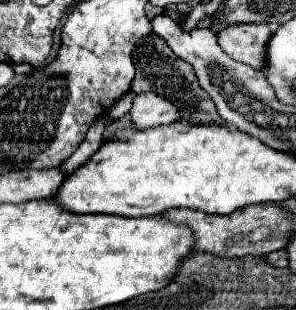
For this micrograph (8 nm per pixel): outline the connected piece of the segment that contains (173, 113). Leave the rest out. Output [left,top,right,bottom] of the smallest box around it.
[130,93,180,129]

